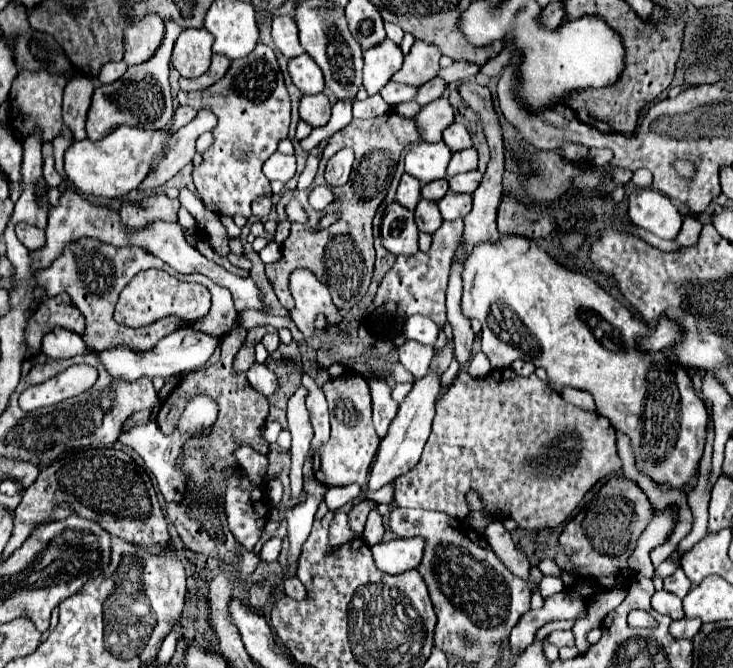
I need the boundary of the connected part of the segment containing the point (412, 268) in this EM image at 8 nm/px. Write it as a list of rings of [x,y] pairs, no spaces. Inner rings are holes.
[[[463,219],[455,221],[445,221],[441,229],[435,231],[433,235],[433,245],[427,253],[415,253],[411,257],[397,257],[393,269],[387,273],[387,277],[381,281],[379,291],[369,307],[367,315],[373,315],[375,319],[381,315],[387,317],[411,317],[415,313],[439,319],[439,329],[445,325],[445,291],[447,291],[447,281],[449,281],[449,269],[451,261],[455,255],[455,249],[459,245],[459,239],[463,235]]]

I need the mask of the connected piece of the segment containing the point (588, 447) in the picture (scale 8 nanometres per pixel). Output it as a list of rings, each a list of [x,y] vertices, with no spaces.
[[[511,367],[505,369],[493,369],[489,375],[473,379],[469,373],[459,371],[455,381],[449,385],[449,389],[437,399],[435,403],[435,419],[433,419],[433,431],[429,435],[429,441],[423,449],[421,461],[405,475],[395,479],[395,503],[399,507],[421,507],[421,509],[433,509],[433,511],[443,511],[451,517],[457,519],[465,519],[467,517],[467,501],[465,495],[469,489],[479,491],[479,495],[483,497],[483,501],[487,501],[487,509],[495,509],[499,513],[503,513],[503,517],[507,519],[515,519],[517,525],[523,531],[543,531],[549,527],[557,527],[559,523],[563,523],[573,509],[579,505],[579,501],[583,499],[583,495],[603,477],[621,471],[621,459],[617,455],[617,447],[615,447],[615,429],[613,425],[605,419],[599,417],[599,413],[591,413],[591,411],[583,411],[571,403],[567,403],[559,393],[555,393],[545,381],[541,381],[537,375],[529,375],[529,377],[521,377],[517,375]]]

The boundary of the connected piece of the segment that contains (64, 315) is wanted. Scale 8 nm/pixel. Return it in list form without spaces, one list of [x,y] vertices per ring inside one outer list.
[[[61,293],[57,297],[47,297],[41,301],[39,309],[27,323],[25,340],[27,344],[26,359],[40,352],[42,338],[45,333],[51,333],[55,327],[65,327],[75,333],[83,333],[85,321],[79,309],[75,309],[71,297]]]

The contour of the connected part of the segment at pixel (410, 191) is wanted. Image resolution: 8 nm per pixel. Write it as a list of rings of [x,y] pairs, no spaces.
[[[405,173],[401,177],[399,187],[397,187],[397,201],[403,207],[407,207],[407,209],[413,211],[415,205],[419,203],[419,199],[421,199],[421,183],[415,177],[411,177],[411,175]]]

